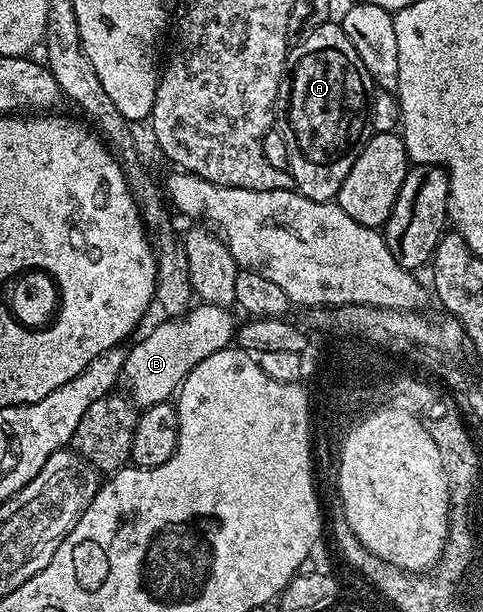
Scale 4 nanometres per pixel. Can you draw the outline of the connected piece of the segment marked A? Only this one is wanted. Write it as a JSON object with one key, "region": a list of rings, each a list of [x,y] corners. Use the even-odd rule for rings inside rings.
{"region":[[[329,22],[318,26],[310,35],[297,39],[288,49],[288,61],[284,64],[284,77],[278,86],[278,98],[276,99],[275,127],[286,138],[286,154],[288,155],[287,170],[292,175],[292,183],[295,191],[301,192],[306,198],[323,204],[335,201],[342,182],[346,182],[346,174],[350,174],[350,166],[354,166],[354,158],[362,154],[364,144],[370,135],[370,93],[374,85],[372,77],[368,75],[366,66],[362,66],[362,58],[358,58],[358,50],[350,46],[350,38],[346,38],[343,27],[339,23]]]}

